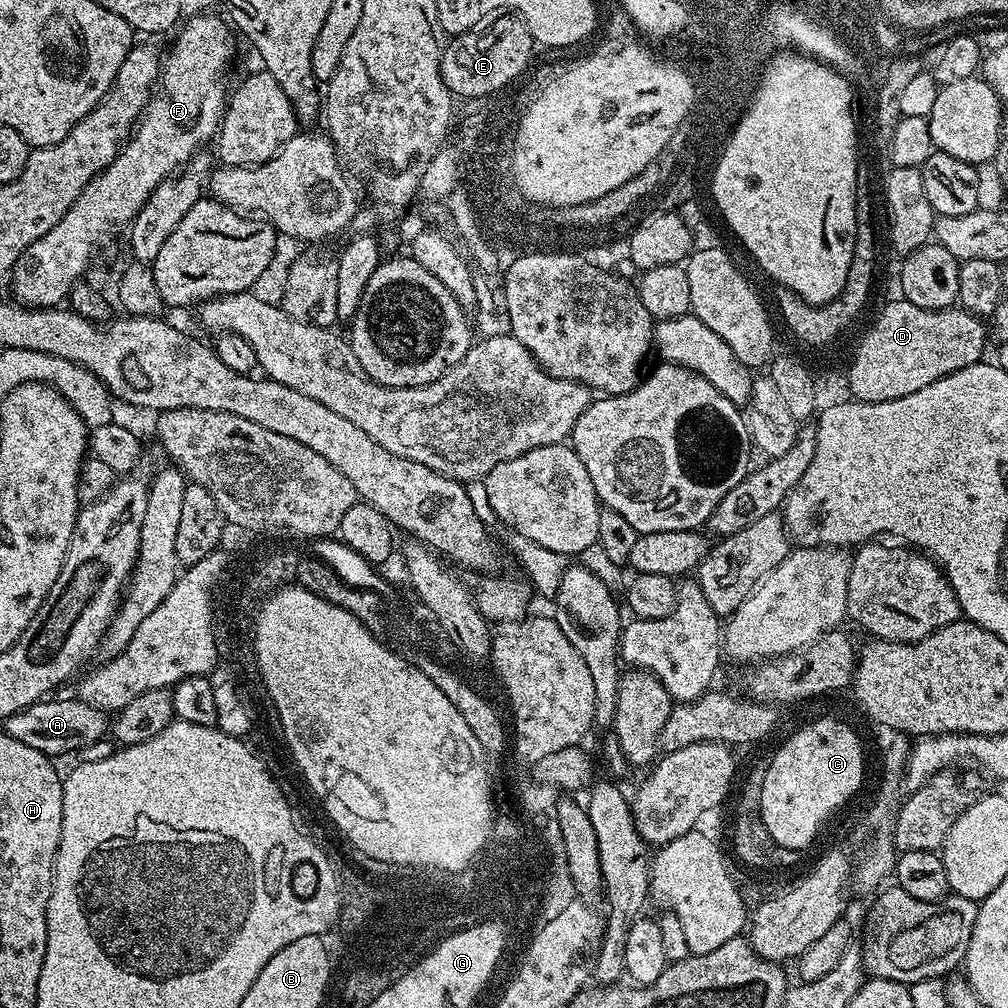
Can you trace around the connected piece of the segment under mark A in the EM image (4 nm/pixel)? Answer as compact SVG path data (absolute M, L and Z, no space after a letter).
M73 698L73 700L37 700L21 712L7 716L2 721L2 731L10 738L18 738L18 742L26 742L26 746L34 746L34 750L44 753L49 758L64 756L67 752L79 753L80 749L94 742L105 739L110 732L110 716L93 704Z

